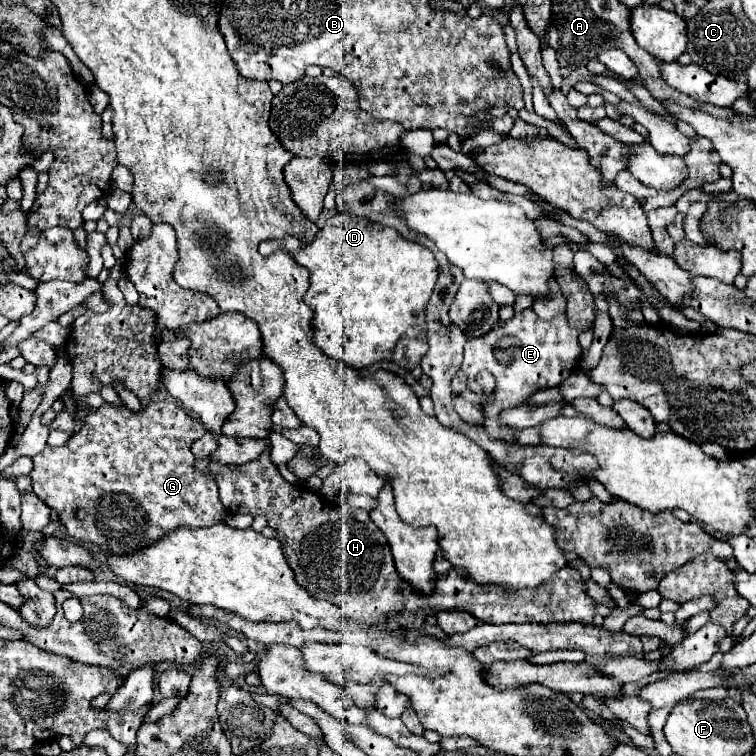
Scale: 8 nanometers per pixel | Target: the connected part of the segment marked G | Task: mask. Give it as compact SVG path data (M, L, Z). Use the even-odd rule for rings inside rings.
M172 401L148 403L136 413L126 405L114 407L104 403L84 417L82 429L74 433L66 445L48 445L42 453L32 457L32 487L34 493L58 513L62 525L66 525L68 535L76 543L92 543L100 551L108 549L118 555L132 553L132 549L142 549L180 525L208 527L226 519L228 511L218 499L214 477L194 469L196 459L190 453L190 445L204 433L206 429L202 423L196 417L192 419L186 409Z

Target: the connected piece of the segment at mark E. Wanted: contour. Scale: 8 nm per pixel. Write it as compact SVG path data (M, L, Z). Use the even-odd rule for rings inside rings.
M524 309L522 313L514 315L514 319L510 319L502 327L494 327L480 339L466 341L464 361L460 369L468 377L468 389L478 395L484 395L484 389L476 383L476 373L482 369L492 371L492 375L496 377L492 397L486 399L482 405L484 413L482 427L486 429L488 437L504 441L508 445L518 443L516 429L504 429L500 425L500 413L504 409L516 409L520 405L528 405L528 397L536 391L560 385L576 369L580 355L582 349L578 343L578 331L568 325L566 315L554 317L552 321L542 321L532 309Z

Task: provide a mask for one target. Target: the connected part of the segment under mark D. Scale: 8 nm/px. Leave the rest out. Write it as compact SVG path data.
M350 213L330 217L306 247L296 237L260 245L262 255L276 249L286 249L312 271L312 285L304 302L316 313L314 341L324 353L346 361L354 369L380 361L396 363L406 371L420 365L420 359L428 353L426 305L438 279L438 261L430 249L404 239L392 227Z

